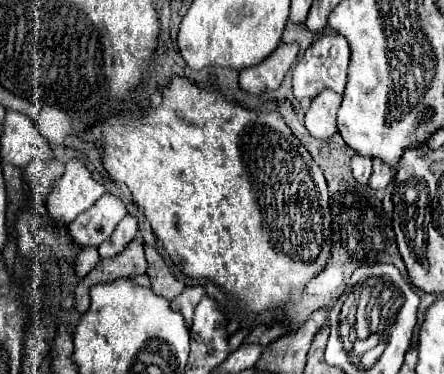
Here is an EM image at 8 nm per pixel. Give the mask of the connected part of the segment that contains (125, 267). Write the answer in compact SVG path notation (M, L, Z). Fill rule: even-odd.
M132 240L124 252L120 252L114 258L100 260L92 272L88 272L76 286L76 298L74 298L74 310L84 314L90 306L88 290L90 286L98 282L112 282L116 278L132 278L136 274L146 274L148 264L144 258L144 246L140 240Z

